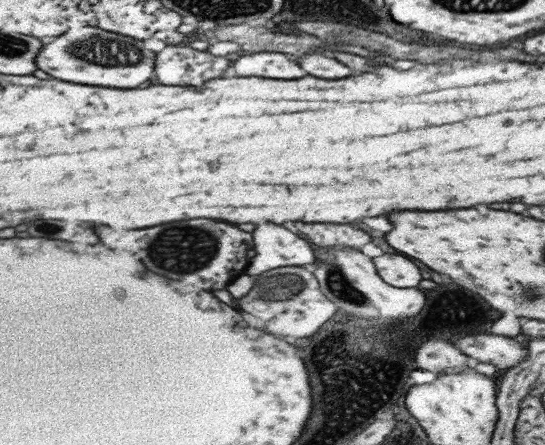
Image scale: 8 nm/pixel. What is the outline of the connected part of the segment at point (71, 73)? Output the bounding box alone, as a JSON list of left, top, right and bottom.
[35,26,156,89]

